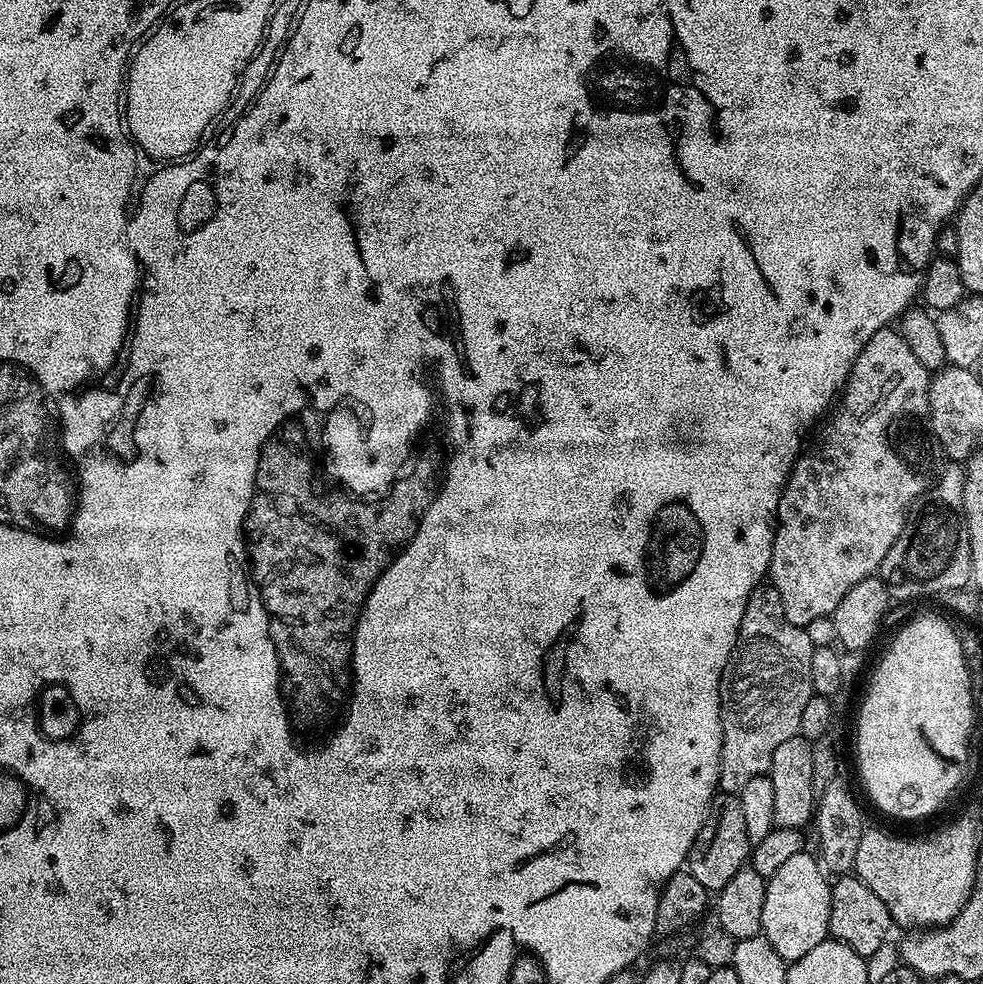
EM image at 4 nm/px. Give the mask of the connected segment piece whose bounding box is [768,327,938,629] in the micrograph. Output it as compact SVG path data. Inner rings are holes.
M891 327L878 330L874 334L874 338L870 338L870 342L866 342L866 346L862 346L862 350L850 370L848 381L844 384L838 397L838 403L831 409L827 419L819 425L819 428L821 427L820 440L813 442L809 452L807 449L796 457L796 465L793 466L792 472L788 476L788 482L784 485L784 493L780 495L780 501L776 507L772 557L768 567L770 586L774 590L778 590L778 598L782 598L782 610L788 621L802 629L805 629L815 619L823 616L831 617L838 602L842 602L842 598L846 598L846 594L850 594L850 586L858 586L858 582L862 582L867 576L875 576L879 573L882 558L886 558L886 554L890 554L890 546L894 546L894 542L898 542L898 538L902 534L904 518L908 515L909 508L912 507L913 502L921 499L931 489L934 477L938 472L938 467L936 468L938 452L934 447L934 440L928 426L930 372L922 366L921 362L918 362L918 358L914 356L913 350L910 350L910 346L904 341L901 333L896 330L892 331Z

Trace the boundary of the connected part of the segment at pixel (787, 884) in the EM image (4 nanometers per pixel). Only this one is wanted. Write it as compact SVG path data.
M805 850L794 854L766 880L766 902L762 902L762 935L786 962L802 958L818 942L829 939L832 885L819 859Z

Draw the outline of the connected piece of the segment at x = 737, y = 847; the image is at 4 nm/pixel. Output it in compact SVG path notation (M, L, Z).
M717 794L713 796L702 830L698 830L698 838L694 838L694 846L688 852L686 871L694 878L698 878L698 882L702 882L702 886L708 889L709 893L719 894L726 886L726 882L730 882L730 878L734 878L734 874L738 874L738 870L745 867L749 860L750 845L746 838L746 818L742 814L739 795Z

